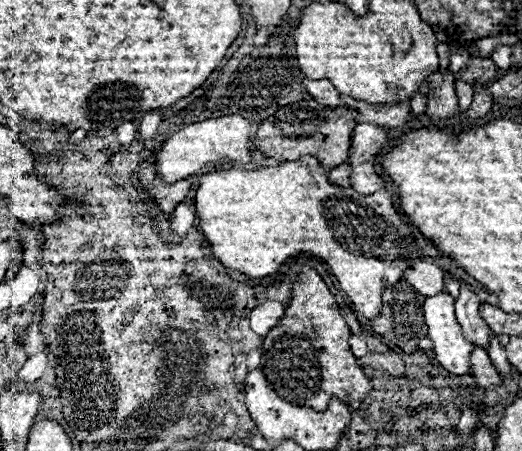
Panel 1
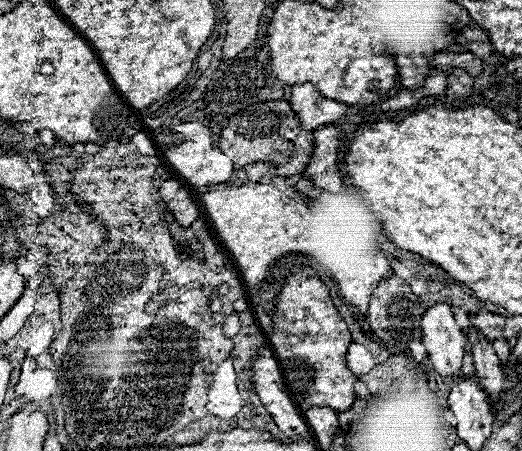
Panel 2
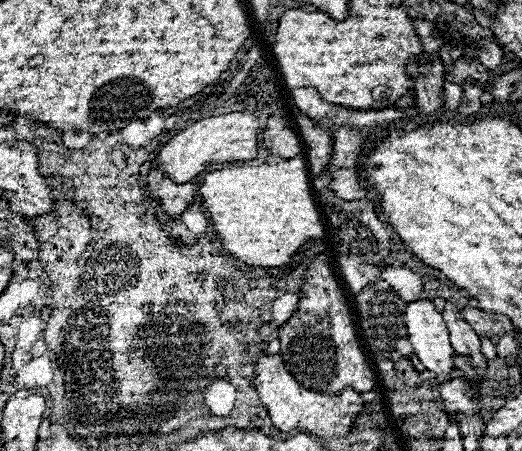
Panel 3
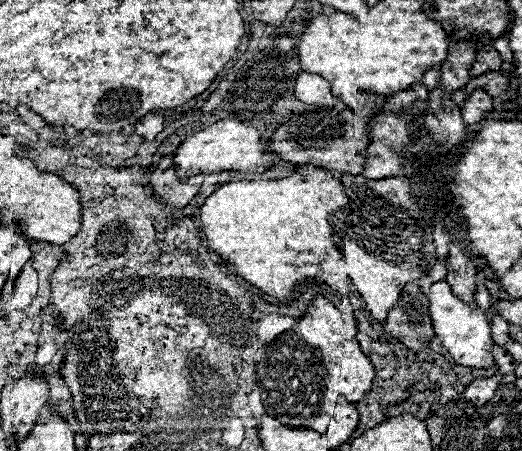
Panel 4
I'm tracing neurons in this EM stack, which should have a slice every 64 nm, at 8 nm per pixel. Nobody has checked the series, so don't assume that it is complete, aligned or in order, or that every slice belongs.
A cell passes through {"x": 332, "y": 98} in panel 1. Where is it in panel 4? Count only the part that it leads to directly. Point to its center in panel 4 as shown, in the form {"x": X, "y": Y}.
{"x": 312, "y": 89}

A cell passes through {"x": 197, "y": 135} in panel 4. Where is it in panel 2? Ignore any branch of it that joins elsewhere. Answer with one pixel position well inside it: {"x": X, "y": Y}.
{"x": 205, "y": 162}

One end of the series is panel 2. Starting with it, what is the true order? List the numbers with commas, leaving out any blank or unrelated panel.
2, 3, 1, 4

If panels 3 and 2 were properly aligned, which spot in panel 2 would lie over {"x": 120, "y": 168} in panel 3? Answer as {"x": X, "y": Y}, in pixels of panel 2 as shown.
{"x": 135, "y": 172}

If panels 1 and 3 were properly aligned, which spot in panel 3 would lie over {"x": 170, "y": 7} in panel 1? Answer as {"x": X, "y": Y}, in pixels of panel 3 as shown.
{"x": 189, "y": 0}

